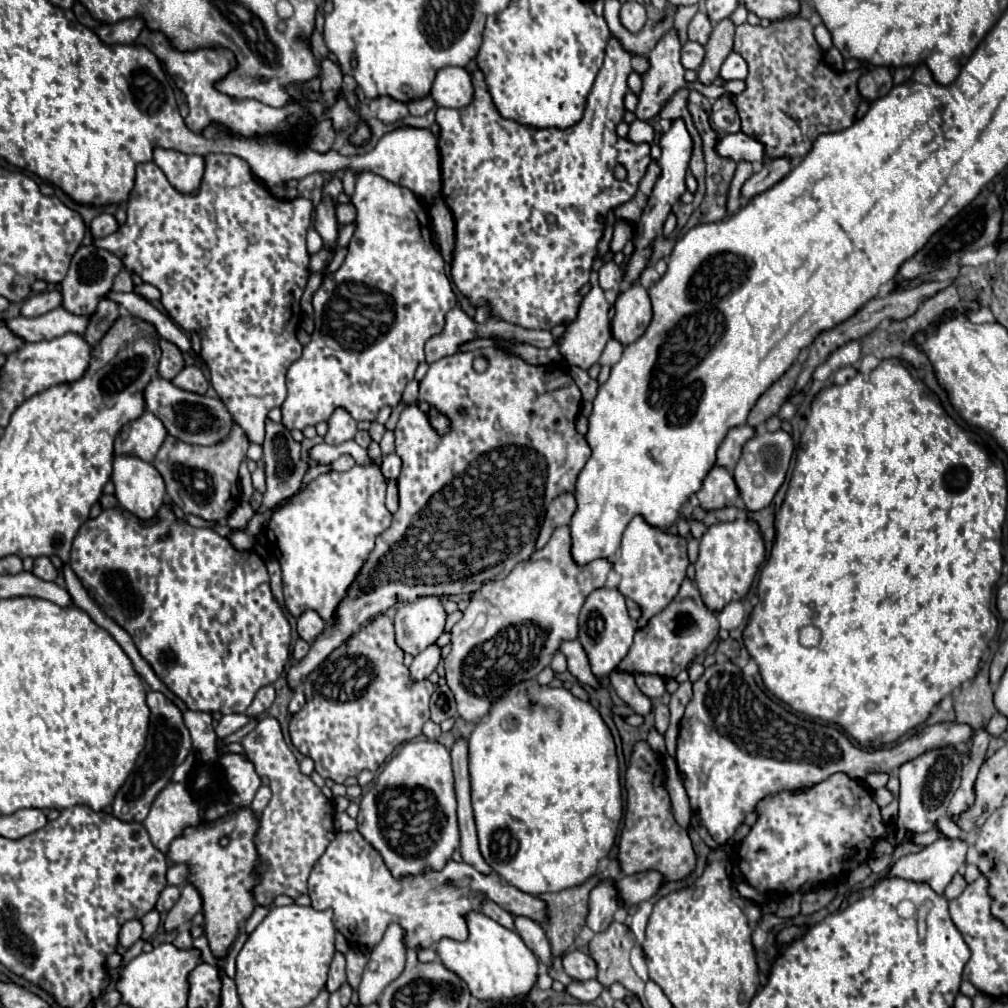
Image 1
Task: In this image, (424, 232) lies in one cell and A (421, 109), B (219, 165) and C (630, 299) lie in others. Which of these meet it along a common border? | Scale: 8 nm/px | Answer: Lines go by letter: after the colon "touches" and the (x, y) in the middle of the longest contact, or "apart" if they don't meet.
A: apart
B: touches (286, 375)
C: apart

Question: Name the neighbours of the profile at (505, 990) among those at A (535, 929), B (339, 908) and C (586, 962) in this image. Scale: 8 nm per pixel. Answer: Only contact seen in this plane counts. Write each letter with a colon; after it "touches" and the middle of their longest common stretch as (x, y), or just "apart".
A: touches (527, 946)
B: touches (467, 929)
C: apart

